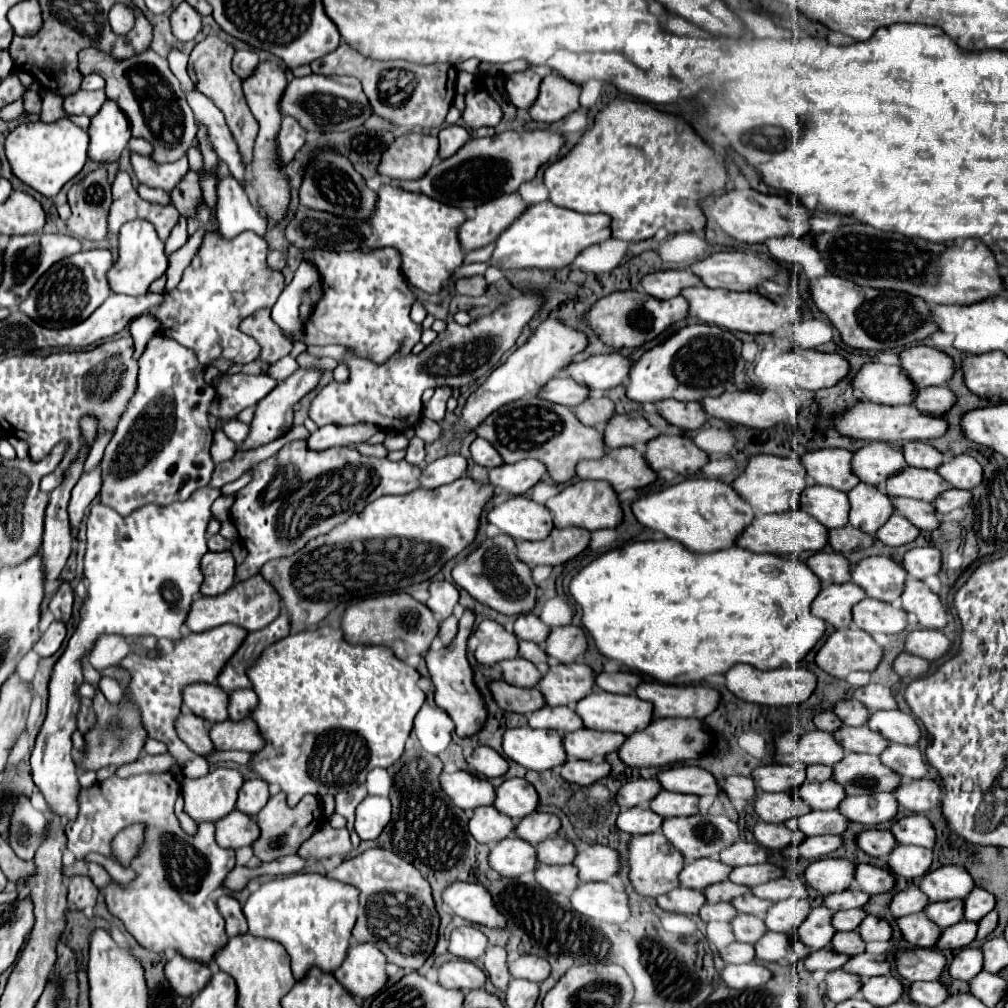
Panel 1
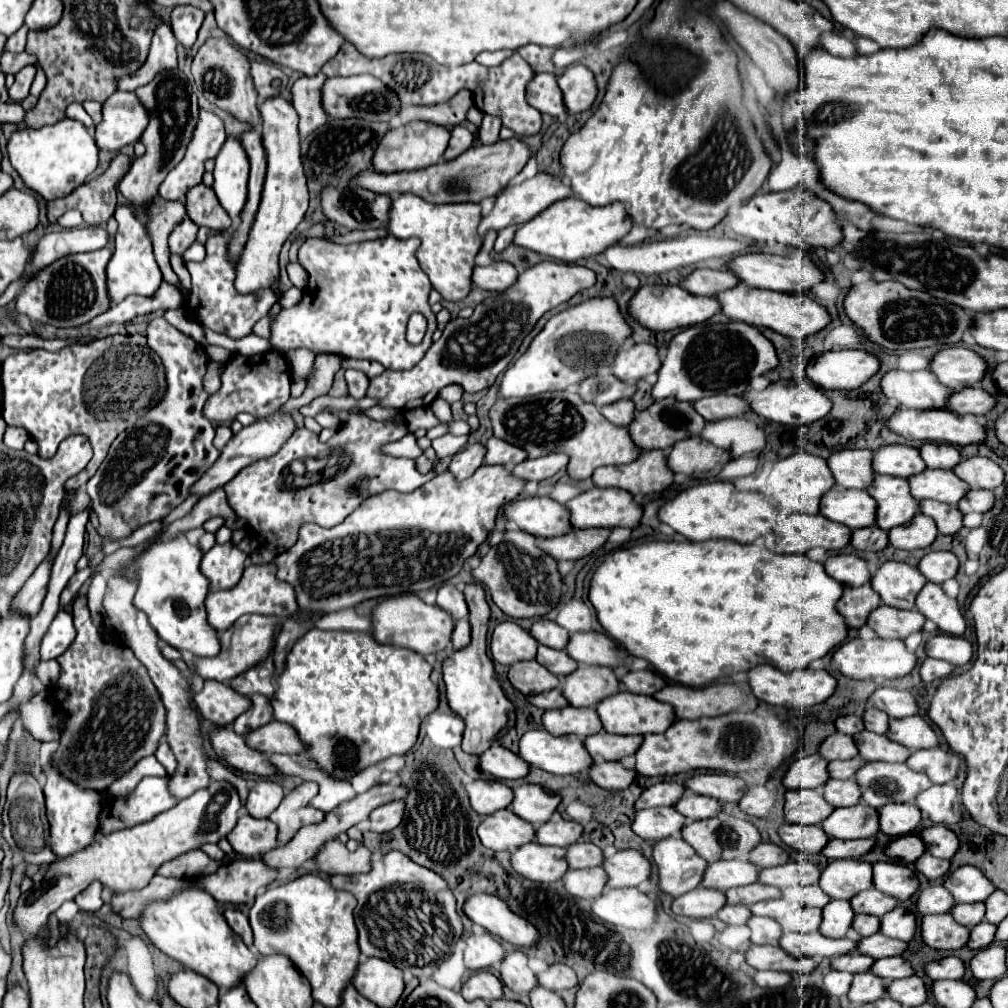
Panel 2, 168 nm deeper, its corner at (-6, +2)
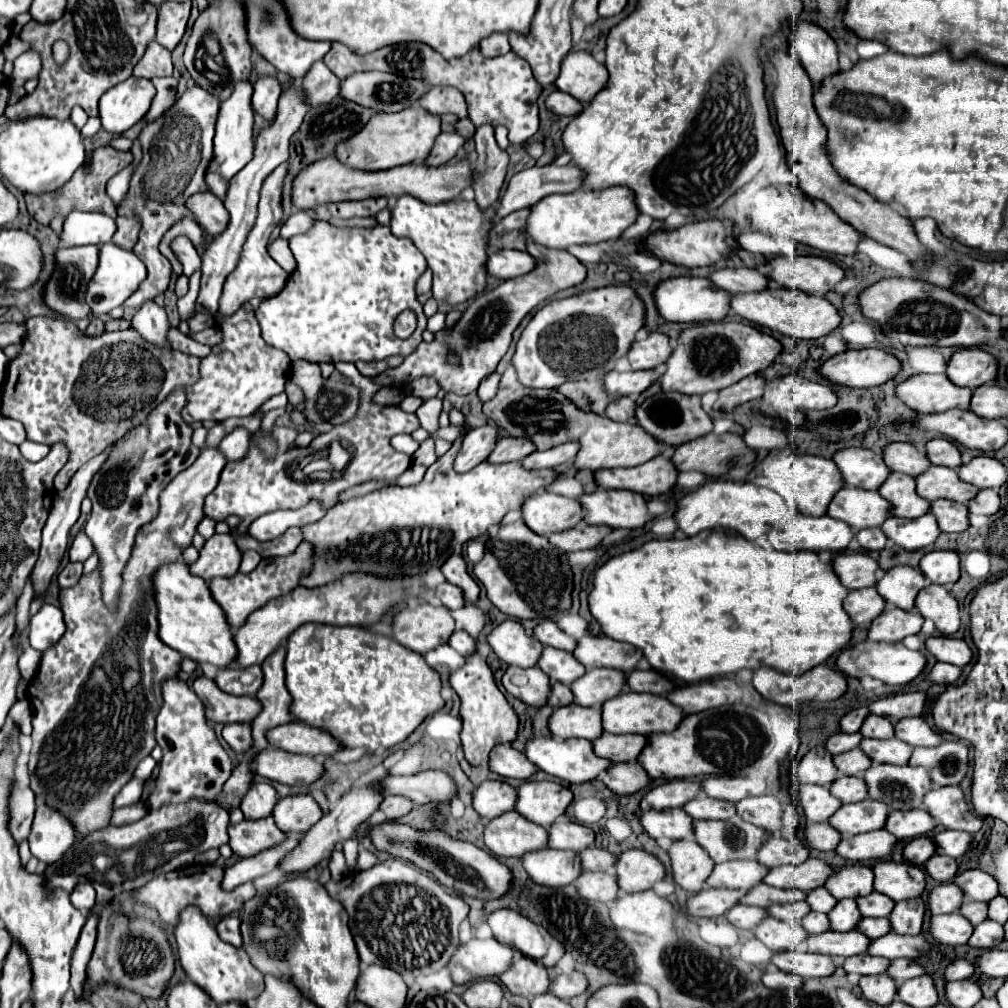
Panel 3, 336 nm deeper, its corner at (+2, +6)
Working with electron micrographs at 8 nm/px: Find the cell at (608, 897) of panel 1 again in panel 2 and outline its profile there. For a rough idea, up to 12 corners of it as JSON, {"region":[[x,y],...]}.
{"region":[[637,888],[603,890],[591,910],[625,928],[655,922],[655,900]]}

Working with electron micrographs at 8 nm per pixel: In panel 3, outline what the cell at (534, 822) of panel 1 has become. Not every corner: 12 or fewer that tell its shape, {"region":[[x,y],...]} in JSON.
{"region":[[561,816],[549,828],[549,848],[583,852],[595,832]]}

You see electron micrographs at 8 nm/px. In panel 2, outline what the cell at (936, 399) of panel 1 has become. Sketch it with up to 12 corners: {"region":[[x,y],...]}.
{"region":[[967,386],[951,392],[945,408],[955,414],[981,416],[995,398]]}

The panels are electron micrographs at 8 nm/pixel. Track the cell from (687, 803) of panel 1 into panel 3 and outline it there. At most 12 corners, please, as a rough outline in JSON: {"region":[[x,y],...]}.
{"region":[[709,796],[683,806],[693,820],[729,820],[733,802]]}

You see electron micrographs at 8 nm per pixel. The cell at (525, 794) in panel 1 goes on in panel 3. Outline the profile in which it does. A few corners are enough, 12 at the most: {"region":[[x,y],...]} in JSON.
{"region":[[523,782],[515,810],[545,828],[573,792],[557,782]]}

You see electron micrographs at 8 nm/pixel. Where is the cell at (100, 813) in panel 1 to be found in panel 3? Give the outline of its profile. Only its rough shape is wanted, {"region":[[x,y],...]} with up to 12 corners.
{"region":[[195,906],[175,926],[183,970],[219,1006],[265,988]]}

